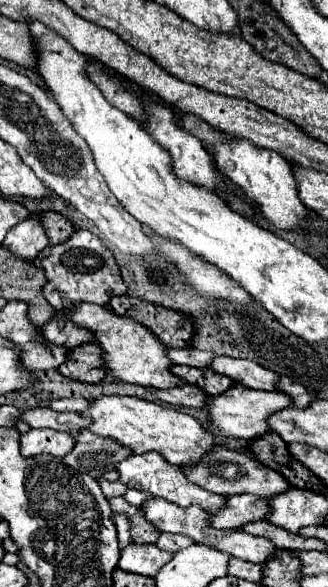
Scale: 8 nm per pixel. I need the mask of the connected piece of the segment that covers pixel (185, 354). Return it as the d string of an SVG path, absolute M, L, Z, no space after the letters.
M169 349L167 357L177 363L177 365L189 365L189 367L207 367L209 359L213 359L215 355L209 351L197 351L197 349Z

